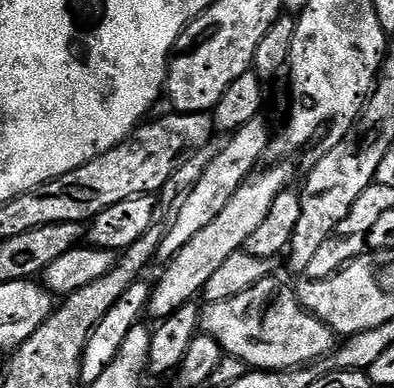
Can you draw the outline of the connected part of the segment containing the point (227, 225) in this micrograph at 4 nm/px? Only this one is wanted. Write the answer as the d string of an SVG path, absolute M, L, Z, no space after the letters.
M289 163L277 164L281 165L267 170L259 177L258 175L250 176L245 184L240 185L222 205L215 219L211 219L211 223L207 223L207 227L203 227L203 231L199 231L199 235L195 235L195 239L191 239L191 243L182 247L173 256L172 261L164 266L165 274L158 279L157 285L155 281L149 295L148 316L164 319L170 317L179 307L190 304L196 298L193 296L196 293L198 296L204 290L207 279L211 279L215 270L230 255L244 250L247 239L251 239L251 235L255 232L255 227L259 227L267 211L271 211L271 203L275 203L275 199L288 186L285 184L293 177L292 167L285 165Z

